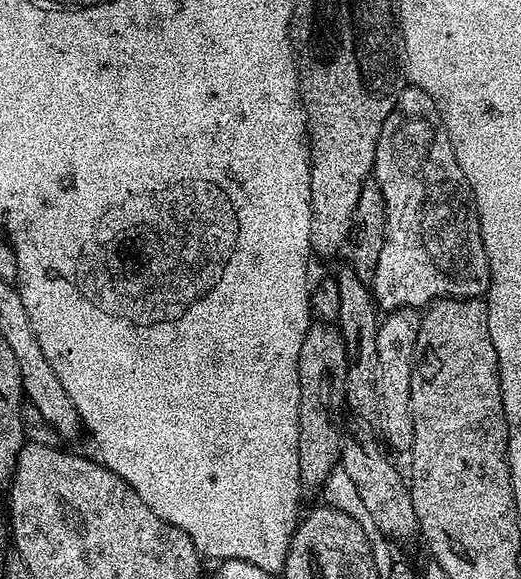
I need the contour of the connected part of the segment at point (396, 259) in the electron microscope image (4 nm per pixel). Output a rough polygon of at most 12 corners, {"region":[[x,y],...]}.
{"region":[[436,103],[378,138],[385,313],[487,293],[476,198]]}

